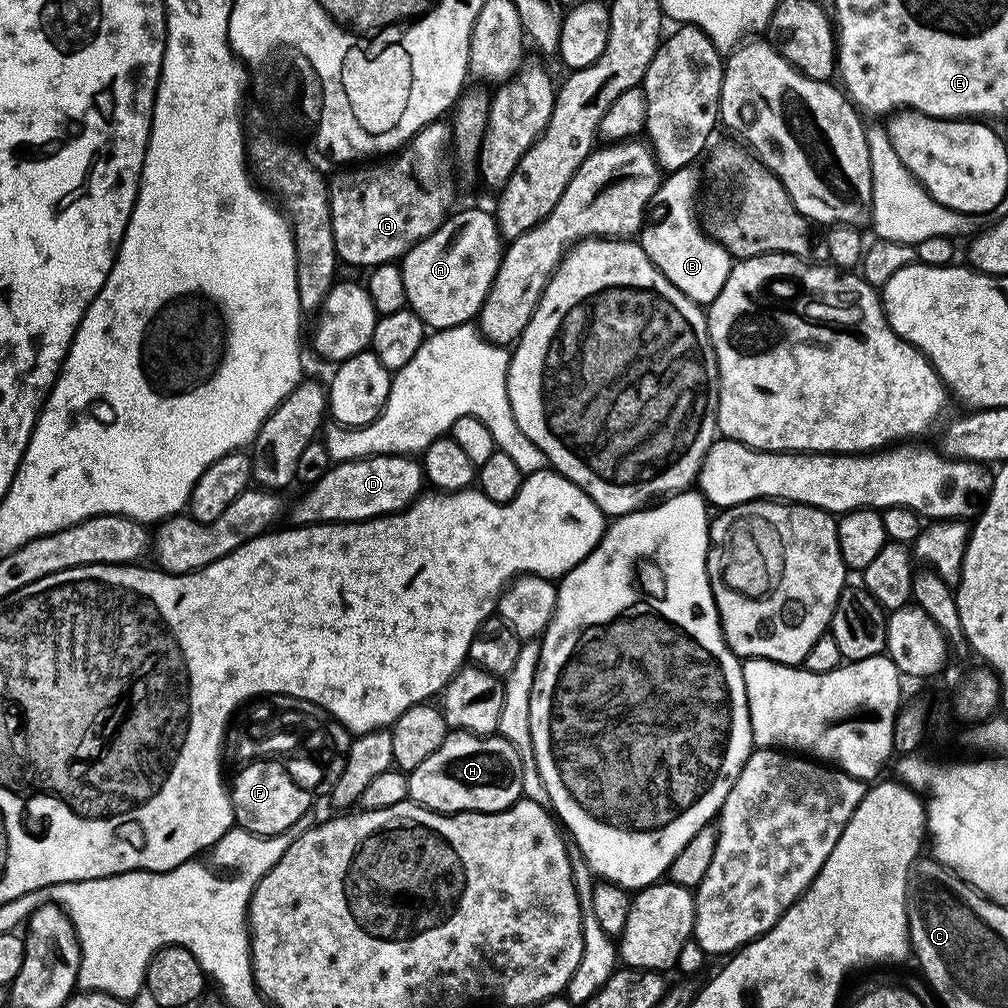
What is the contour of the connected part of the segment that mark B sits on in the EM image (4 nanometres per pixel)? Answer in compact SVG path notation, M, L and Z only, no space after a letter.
M689 166L667 173L652 199L652 204L664 213L653 224L652 221L645 223L638 233L638 242L642 250L646 250L646 258L650 258L650 262L654 262L654 266L658 266L658 270L662 270L662 274L670 278L670 282L674 282L686 298L707 306L718 298L719 288L726 286L734 257L704 231L698 219L698 193L701 188L702 172L699 167Z

